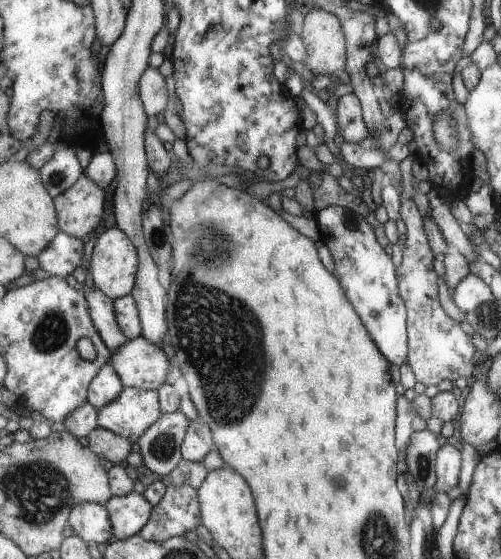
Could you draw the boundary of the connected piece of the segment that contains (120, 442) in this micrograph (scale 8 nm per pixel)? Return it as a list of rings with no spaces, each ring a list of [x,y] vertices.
[[[98,427],[88,436],[88,446],[102,461],[116,464],[125,462],[126,458],[137,448],[128,437],[116,434],[114,431]]]

